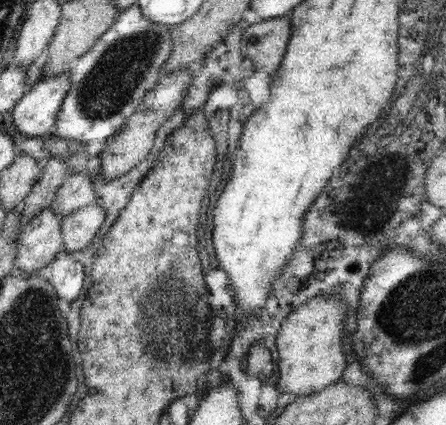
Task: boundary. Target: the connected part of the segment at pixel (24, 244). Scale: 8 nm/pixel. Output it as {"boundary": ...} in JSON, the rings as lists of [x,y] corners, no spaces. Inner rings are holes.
{"boundary":[[[51,207],[28,219],[17,238],[16,272],[34,273],[57,257],[64,245],[62,221]]]}

